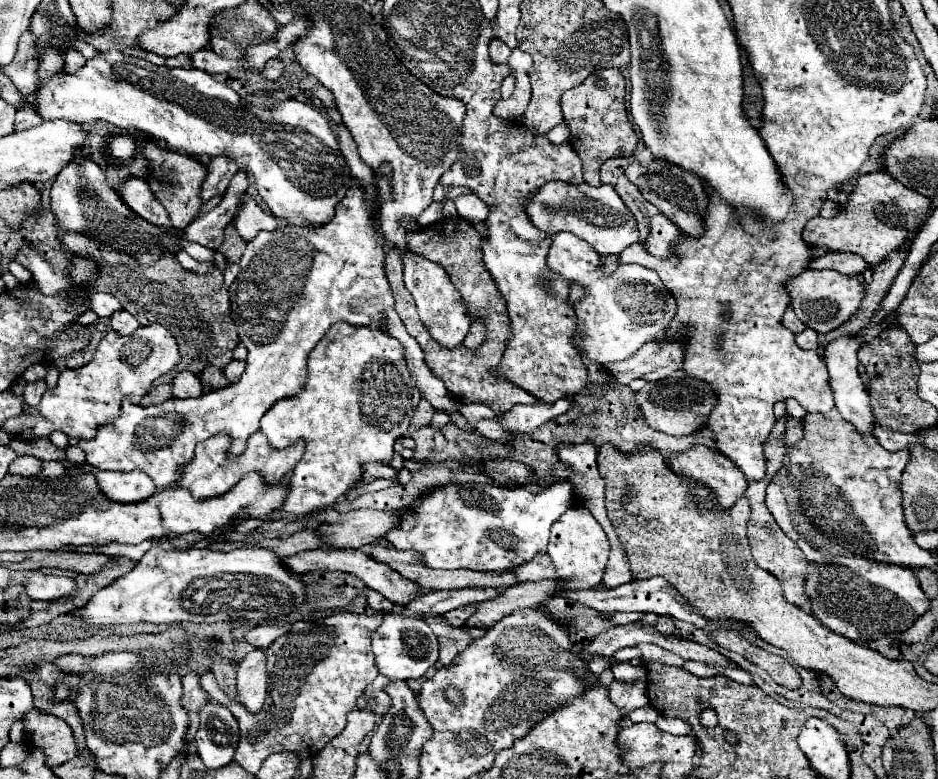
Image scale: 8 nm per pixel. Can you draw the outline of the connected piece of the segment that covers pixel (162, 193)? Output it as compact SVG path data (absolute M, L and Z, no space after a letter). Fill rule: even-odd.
M148 141L144 145L144 155L150 165L148 185L150 185L152 193L160 199L160 203L166 207L172 225L182 231L182 227L186 227L186 223L192 223L194 217L198 217L198 213L200 213L200 207L202 207L200 187L206 179L208 169L202 163L190 159L188 155L160 147L156 141Z

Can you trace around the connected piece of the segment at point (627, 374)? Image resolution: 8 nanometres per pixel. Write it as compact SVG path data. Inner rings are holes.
M652 341L652 343L646 343L642 349L638 349L630 359L624 359L624 361L618 361L618 363L608 363L608 365L604 365L604 369L606 369L606 373L610 373L614 377L616 385L628 385L632 379L658 381L658 379L664 379L664 377L682 375L682 369L680 369L682 357L684 357L684 351L682 351L682 347L676 347L676 341L674 341L674 345L664 343L664 347L658 345L658 341Z

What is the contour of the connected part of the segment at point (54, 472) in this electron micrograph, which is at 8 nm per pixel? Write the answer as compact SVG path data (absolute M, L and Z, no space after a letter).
M46 461L42 467L42 475L46 477L62 477L64 475L64 465L60 461Z

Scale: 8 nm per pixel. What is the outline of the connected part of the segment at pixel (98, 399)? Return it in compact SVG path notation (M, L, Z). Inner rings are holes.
M160 323L138 327L128 337L118 335L116 331L108 331L88 365L62 371L58 387L52 391L48 389L38 407L24 405L24 413L8 419L4 423L4 429L22 441L48 437L58 429L68 437L94 439L100 425L108 425L118 417L122 397L128 395L132 403L138 403L160 375L178 365L178 359L178 343Z

